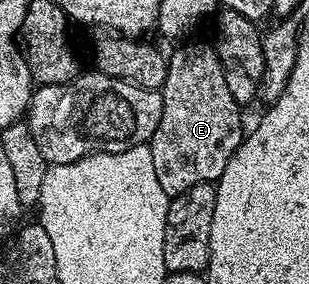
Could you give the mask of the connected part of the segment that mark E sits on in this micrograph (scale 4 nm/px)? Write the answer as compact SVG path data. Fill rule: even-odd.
M193 42L179 45L182 47L169 55L166 79L160 91L160 124L148 143L156 178L164 192L171 196L183 194L196 184L217 183L244 137L243 107L232 96L228 80L224 80L220 56L213 45Z

